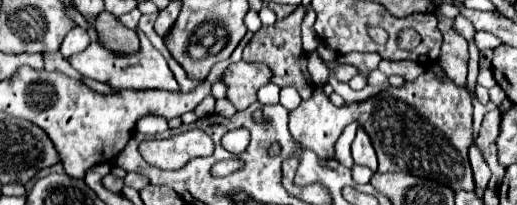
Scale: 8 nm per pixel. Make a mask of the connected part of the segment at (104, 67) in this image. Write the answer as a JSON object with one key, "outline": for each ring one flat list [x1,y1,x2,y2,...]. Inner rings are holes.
{"outline":[[135,28,139,34,140,48,137,54,109,54,109,50,105,50,101,44,93,42,89,44,89,48,85,48,79,54,73,54,69,58,65,58,77,72,81,72,85,78,93,78,105,84,111,84,117,90,141,90,141,88,161,88,161,90,171,90,177,92,179,86,173,78,173,72,169,72,169,66,165,62,165,58,151,46,151,42,139,28]]}

